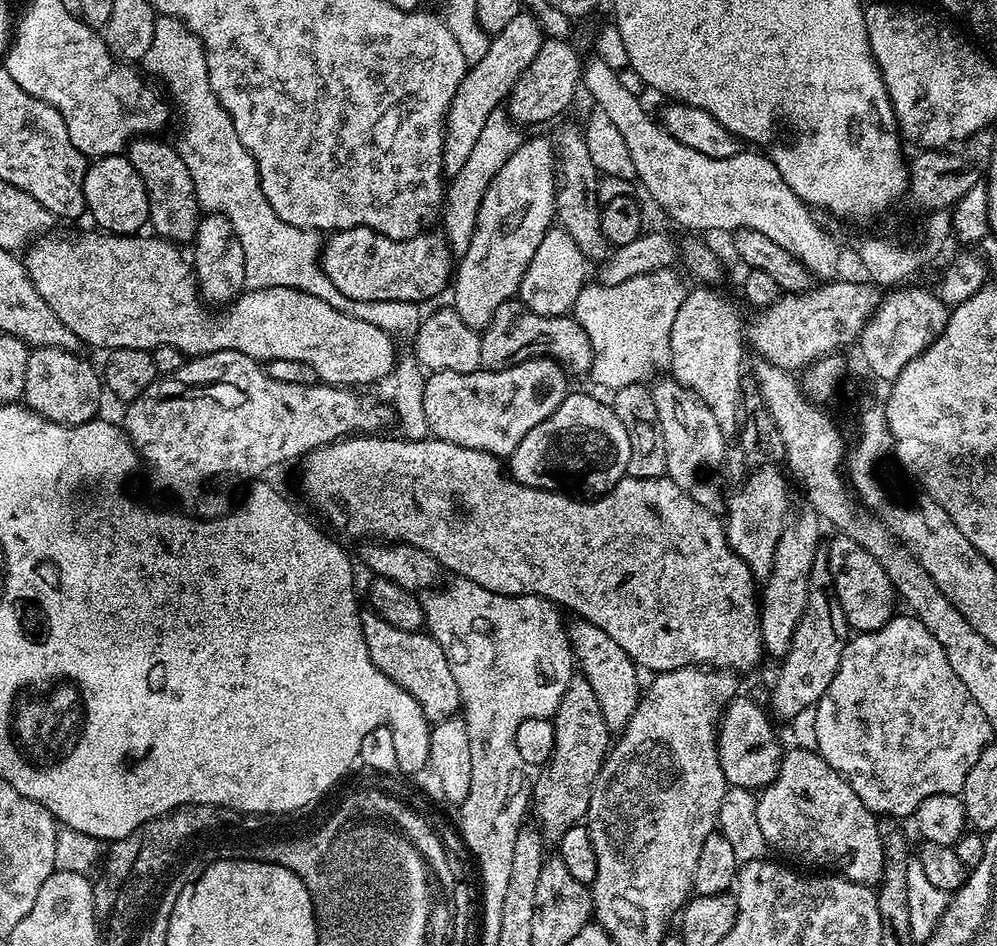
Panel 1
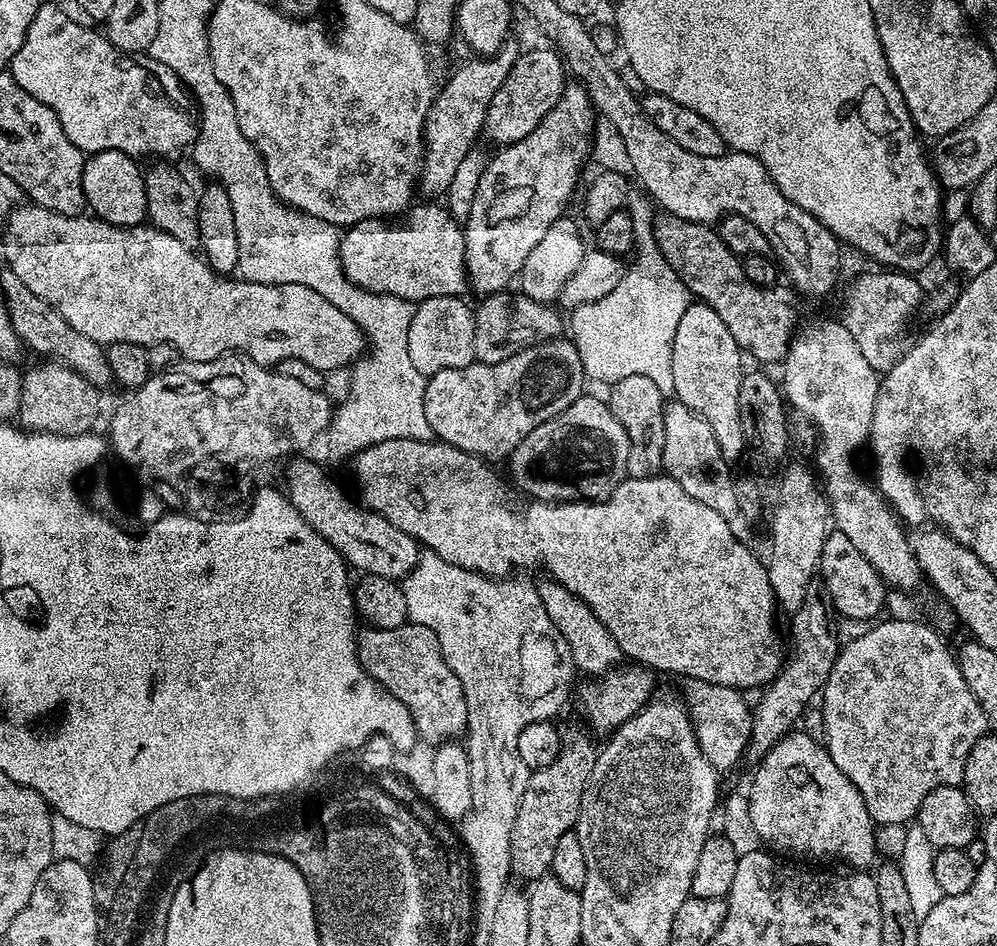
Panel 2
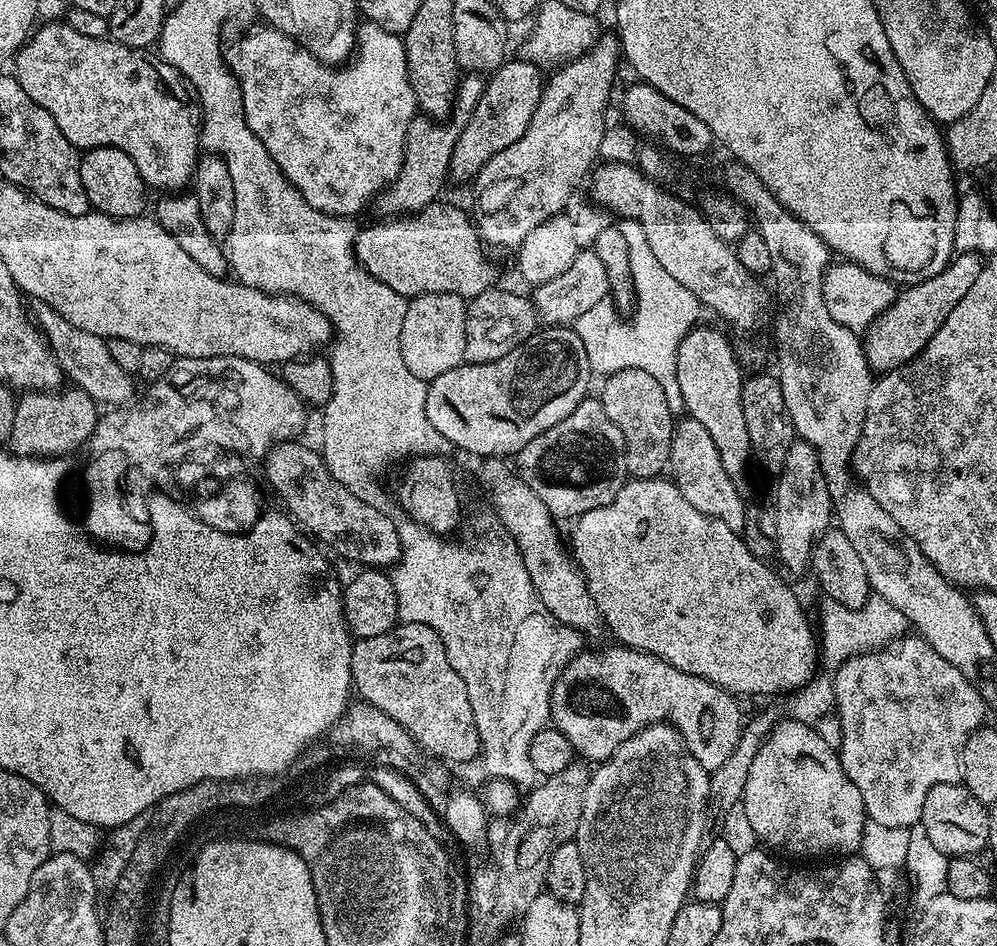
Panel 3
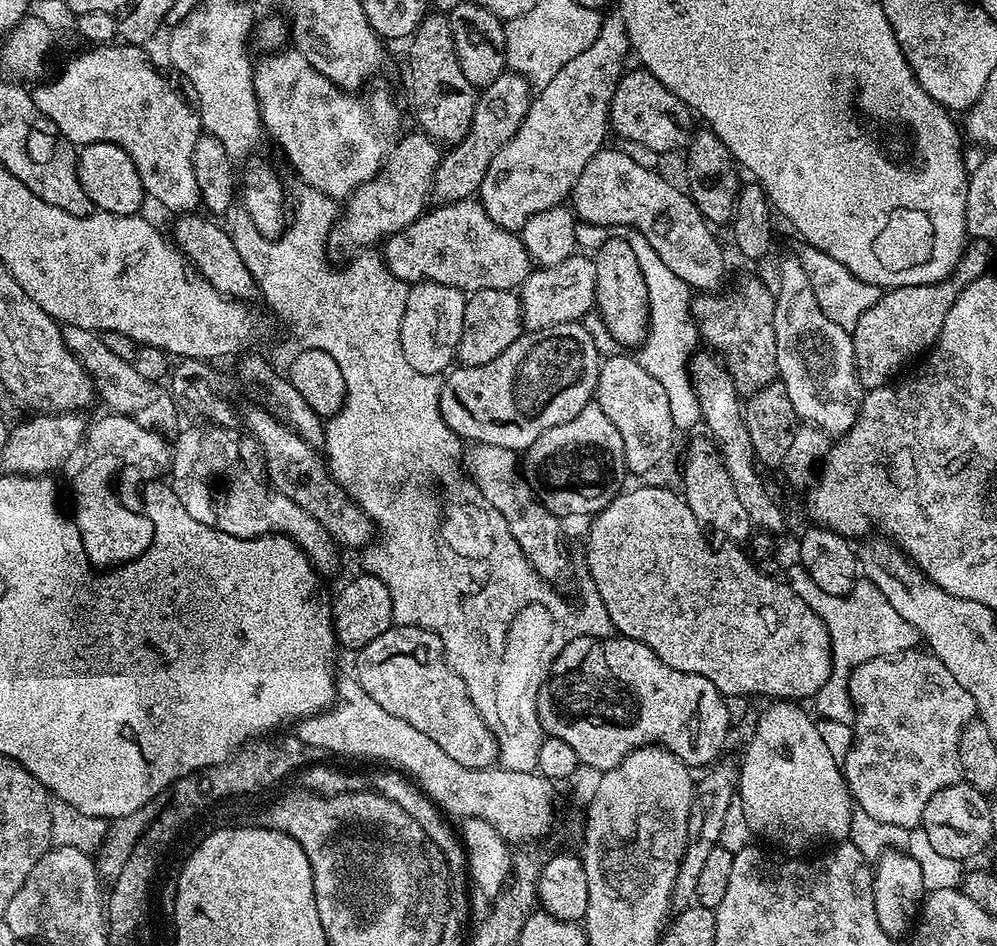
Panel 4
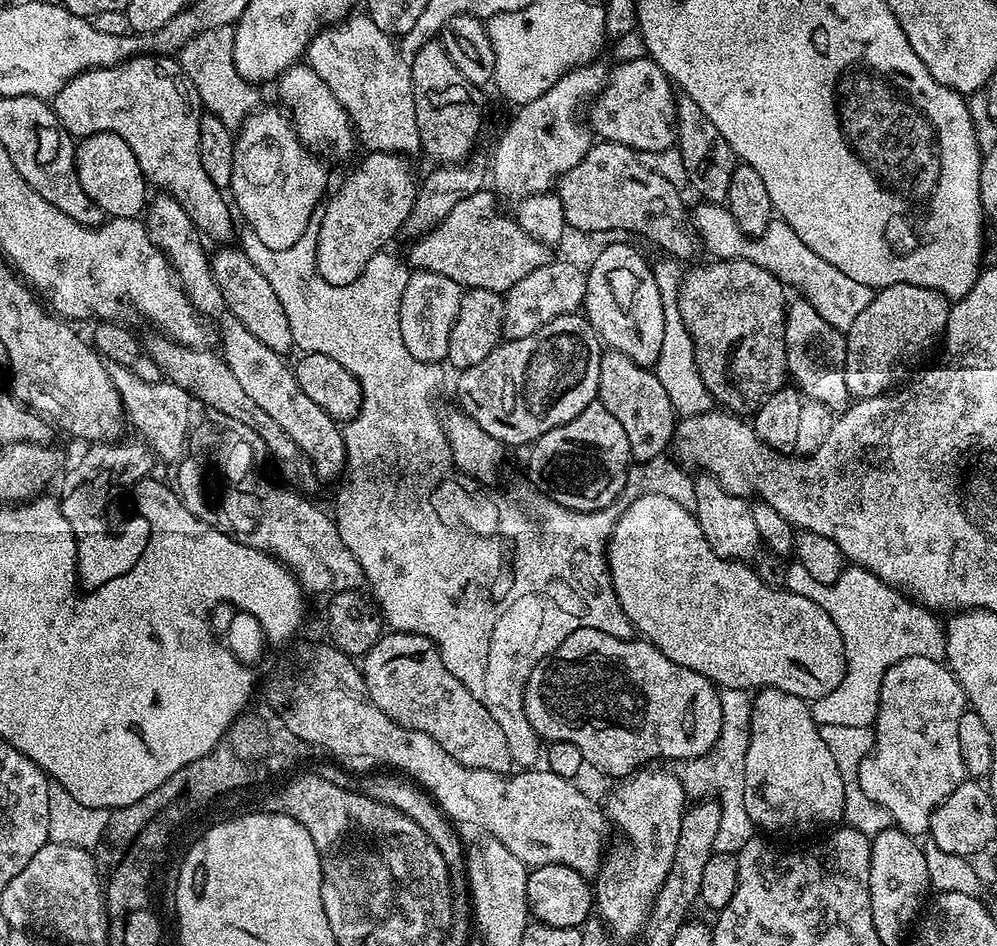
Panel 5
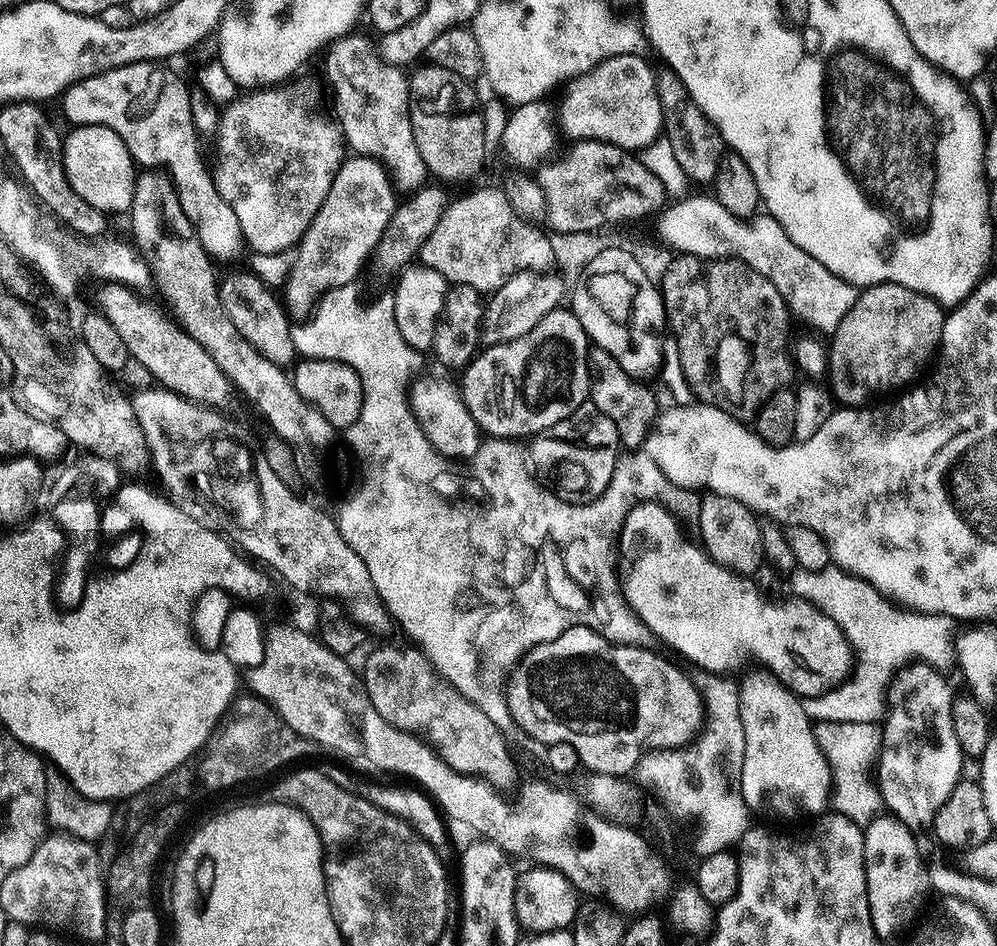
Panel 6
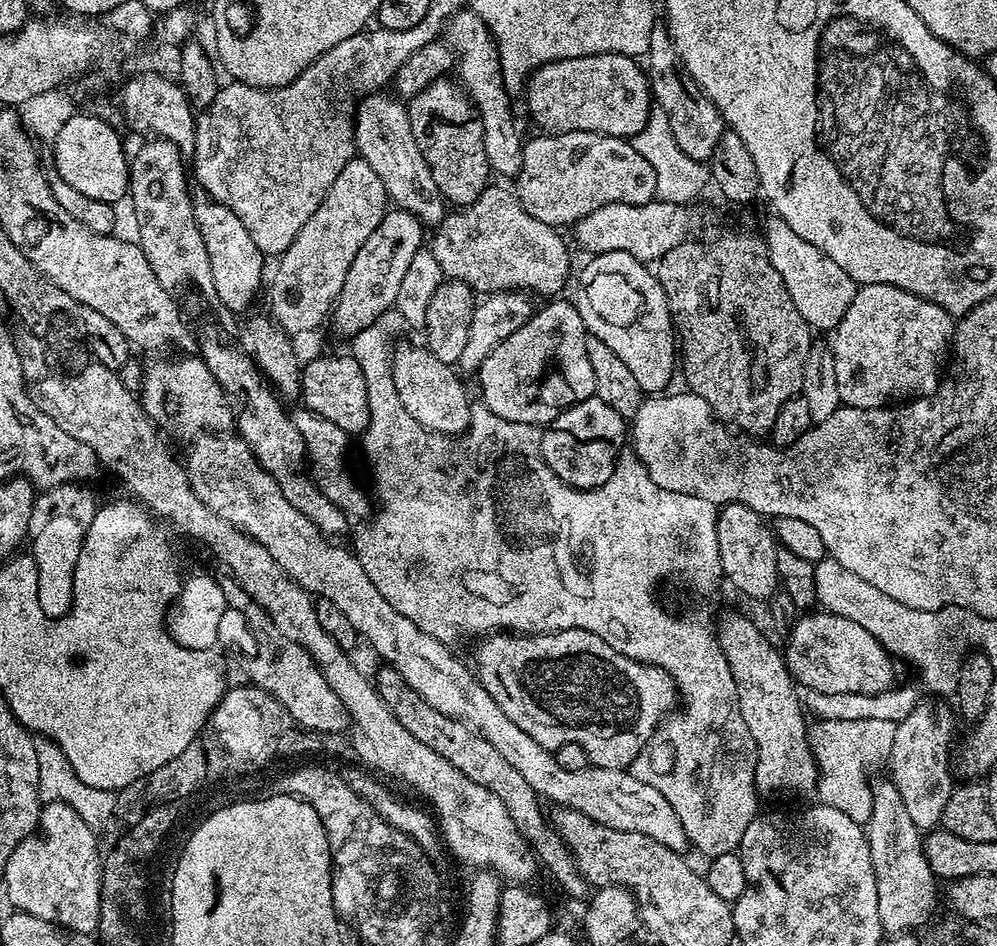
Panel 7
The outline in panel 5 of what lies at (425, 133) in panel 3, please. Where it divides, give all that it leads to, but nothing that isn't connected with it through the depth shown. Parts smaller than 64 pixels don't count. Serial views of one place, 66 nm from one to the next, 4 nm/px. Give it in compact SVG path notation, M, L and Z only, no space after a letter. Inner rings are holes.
M368 152L365 157L341 182L340 189L327 197L318 216L320 229L314 232L314 272L328 284L349 284L357 280L366 262L370 262L370 258L385 247L384 243L403 227L416 204L418 184L415 179L412 181L401 155Z

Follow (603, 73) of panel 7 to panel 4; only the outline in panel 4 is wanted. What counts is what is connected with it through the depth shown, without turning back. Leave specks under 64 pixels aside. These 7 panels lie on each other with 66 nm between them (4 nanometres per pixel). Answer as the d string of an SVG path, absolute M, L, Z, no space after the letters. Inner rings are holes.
M636 66L633 72L625 71L613 91L610 128L621 136L621 141L640 143L659 154L672 152L675 148L684 150L694 131L692 120L694 116L688 107L642 66Z

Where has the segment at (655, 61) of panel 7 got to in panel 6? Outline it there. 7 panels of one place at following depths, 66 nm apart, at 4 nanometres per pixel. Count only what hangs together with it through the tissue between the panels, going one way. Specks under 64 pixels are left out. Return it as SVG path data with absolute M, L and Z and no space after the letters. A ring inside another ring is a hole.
M664 66L656 72L656 89L664 111L663 135L674 148L678 163L688 175L689 181L711 185L719 170L720 160L726 153L726 145L720 137L720 131L704 116L697 104L688 96L682 78L671 68Z

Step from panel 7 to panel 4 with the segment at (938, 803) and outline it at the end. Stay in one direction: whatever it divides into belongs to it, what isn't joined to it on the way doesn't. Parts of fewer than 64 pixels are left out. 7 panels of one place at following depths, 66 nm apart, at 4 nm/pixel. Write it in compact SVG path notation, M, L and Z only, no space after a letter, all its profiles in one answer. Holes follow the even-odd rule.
M927 650L876 657L851 669L847 679L858 709L852 748L842 758L853 801L880 822L919 828L926 802L938 790L961 783L958 742L962 730L976 716L976 702Z

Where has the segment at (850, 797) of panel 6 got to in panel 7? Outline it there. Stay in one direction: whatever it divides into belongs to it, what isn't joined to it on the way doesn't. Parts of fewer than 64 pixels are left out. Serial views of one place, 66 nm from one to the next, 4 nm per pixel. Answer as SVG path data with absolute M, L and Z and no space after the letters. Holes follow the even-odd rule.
M883 714L867 716L866 718L846 718L845 720L817 719L816 725L808 728L808 747L812 750L812 757L816 760L816 786L814 789L819 803L826 806L834 806L834 810L842 810L842 814L854 818L854 822L867 825L872 813L872 785L867 768L871 764L883 765L892 754L894 746L894 734L897 721L887 720Z

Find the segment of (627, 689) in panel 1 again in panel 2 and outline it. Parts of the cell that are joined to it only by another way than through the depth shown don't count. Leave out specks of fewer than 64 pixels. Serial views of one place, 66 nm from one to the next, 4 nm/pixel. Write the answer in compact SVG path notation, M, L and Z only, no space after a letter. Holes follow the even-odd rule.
M551 578L539 581L538 587L542 606L546 606L546 614L550 614L550 622L558 626L558 634L562 634L562 638L566 638L570 646L572 663L577 673L585 672L585 677L599 678L621 663L622 653L618 642L614 642L614 634L610 634L610 630L606 630L606 626L598 622L598 614L594 614L594 610L590 610L590 606L586 606L582 598Z

